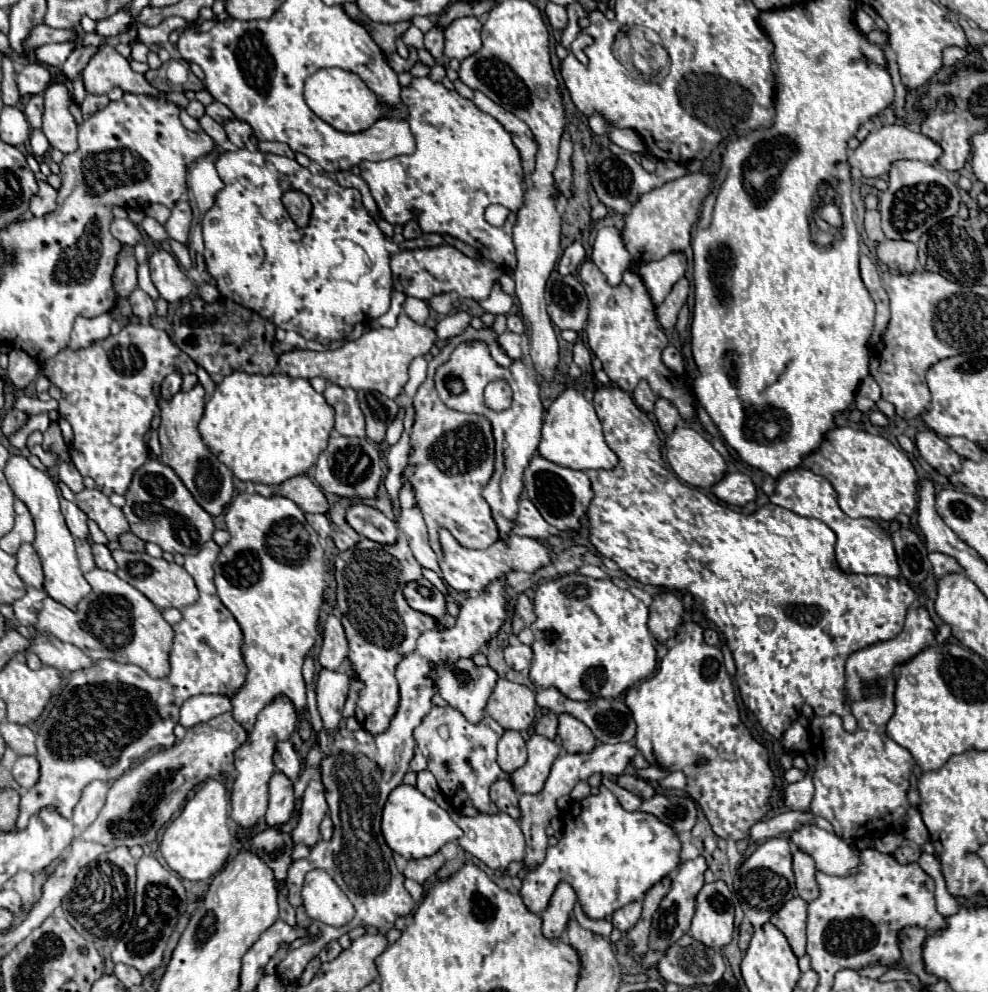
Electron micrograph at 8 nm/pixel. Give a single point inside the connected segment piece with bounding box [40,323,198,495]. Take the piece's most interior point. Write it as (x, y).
(109, 391)

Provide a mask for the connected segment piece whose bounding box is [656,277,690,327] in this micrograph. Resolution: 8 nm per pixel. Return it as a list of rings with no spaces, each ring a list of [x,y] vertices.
[[[686,277],[678,279],[678,283],[672,287],[670,295],[664,299],[664,303],[656,309],[656,317],[660,321],[662,327],[672,327],[676,323],[676,317],[678,317],[678,311],[680,307],[684,305],[686,297],[688,297],[688,291],[690,291],[690,283]]]

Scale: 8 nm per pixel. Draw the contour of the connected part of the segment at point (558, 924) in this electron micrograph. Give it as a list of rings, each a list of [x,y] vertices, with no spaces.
[[[562,881],[558,883],[548,907],[542,911],[542,933],[550,937],[560,937],[562,931],[568,925],[568,919],[572,915],[572,907],[576,903],[576,893],[570,887],[570,883]]]

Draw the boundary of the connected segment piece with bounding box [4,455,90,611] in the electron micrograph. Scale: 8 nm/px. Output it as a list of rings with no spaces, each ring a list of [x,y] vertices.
[[[22,455],[10,457],[10,461],[4,469],[4,475],[6,475],[14,495],[26,503],[26,507],[30,509],[30,513],[34,517],[36,539],[32,545],[34,545],[34,549],[42,561],[42,567],[44,567],[44,591],[46,591],[46,595],[52,597],[54,601],[62,603],[64,607],[76,611],[78,601],[90,593],[90,585],[84,579],[84,573],[80,571],[76,551],[74,551],[74,537],[70,535],[70,531],[64,523],[64,517],[60,513],[58,489],[56,489],[54,481],[46,473],[32,467],[28,463],[28,459]]]

